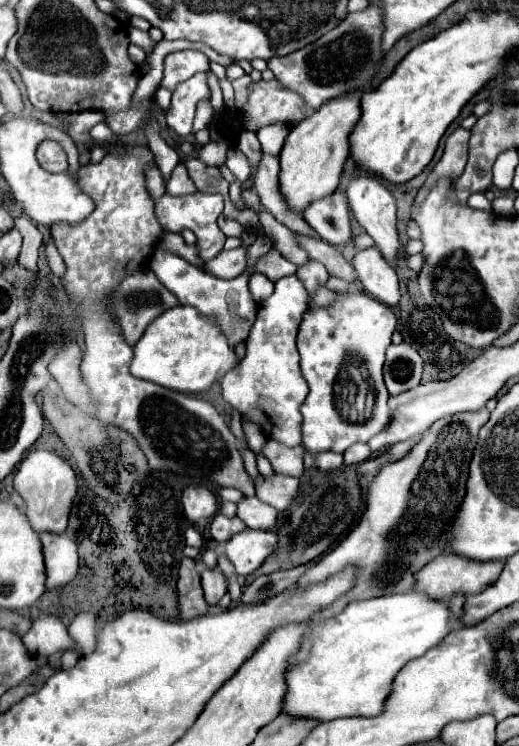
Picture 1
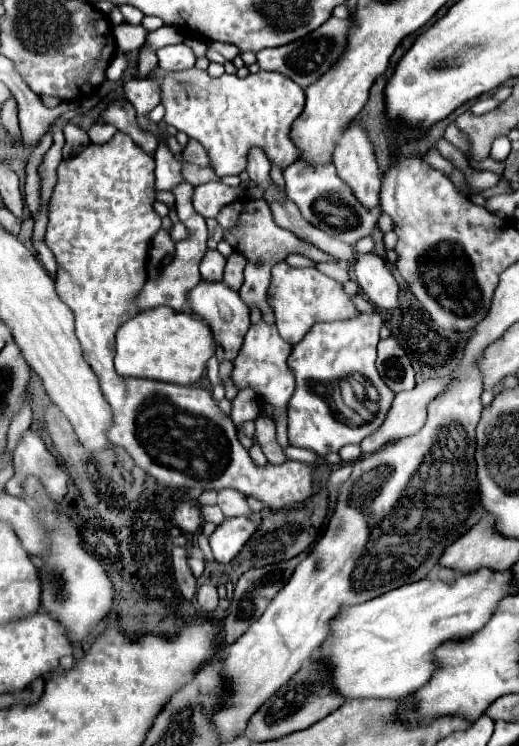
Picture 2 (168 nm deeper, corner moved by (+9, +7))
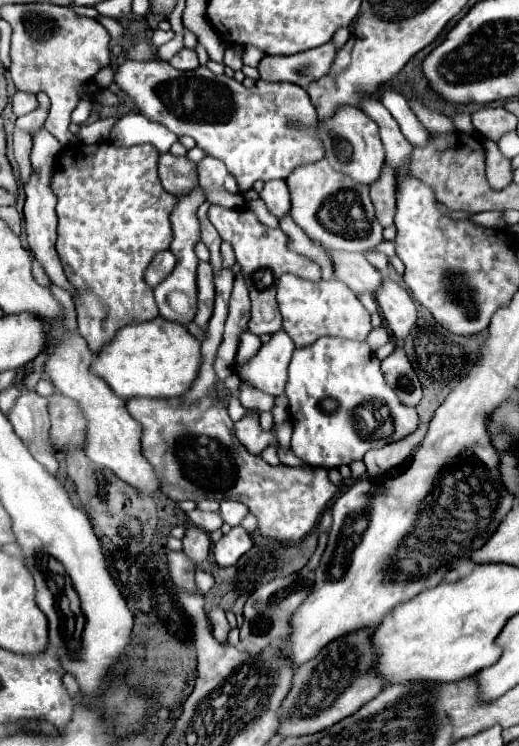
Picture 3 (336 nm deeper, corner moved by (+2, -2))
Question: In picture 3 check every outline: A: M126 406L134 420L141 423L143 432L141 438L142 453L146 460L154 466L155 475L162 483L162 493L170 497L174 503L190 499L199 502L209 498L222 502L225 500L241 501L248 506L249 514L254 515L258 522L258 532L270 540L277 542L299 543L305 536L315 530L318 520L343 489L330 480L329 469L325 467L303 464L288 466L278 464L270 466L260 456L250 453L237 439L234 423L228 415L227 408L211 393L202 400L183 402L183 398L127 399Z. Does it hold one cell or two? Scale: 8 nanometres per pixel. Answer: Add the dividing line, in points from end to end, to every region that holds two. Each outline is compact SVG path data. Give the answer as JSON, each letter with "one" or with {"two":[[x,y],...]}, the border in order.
{"A":"one"}

